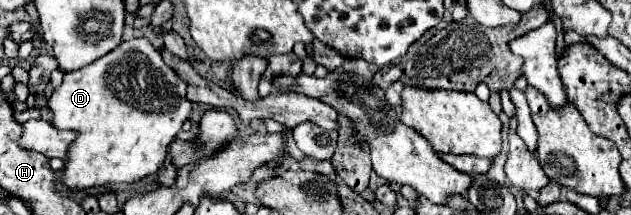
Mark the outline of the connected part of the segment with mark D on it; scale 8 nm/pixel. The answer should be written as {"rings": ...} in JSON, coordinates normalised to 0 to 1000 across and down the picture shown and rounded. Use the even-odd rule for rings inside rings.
{"rings":[[[212,172],[206,191],[193,191],[184,228],[152,274],[139,312],[105,340],[98,395],[79,442],[76,507],[82,516],[82,572],[92,600],[124,609],[124,647],[108,693],[98,842],[111,879],[136,879],[171,851],[212,851],[257,786],[266,674],[304,526],[304,479],[295,451],[295,386],[279,349],[273,312],[260,293],[254,237],[244,228],[231,172]]]}

